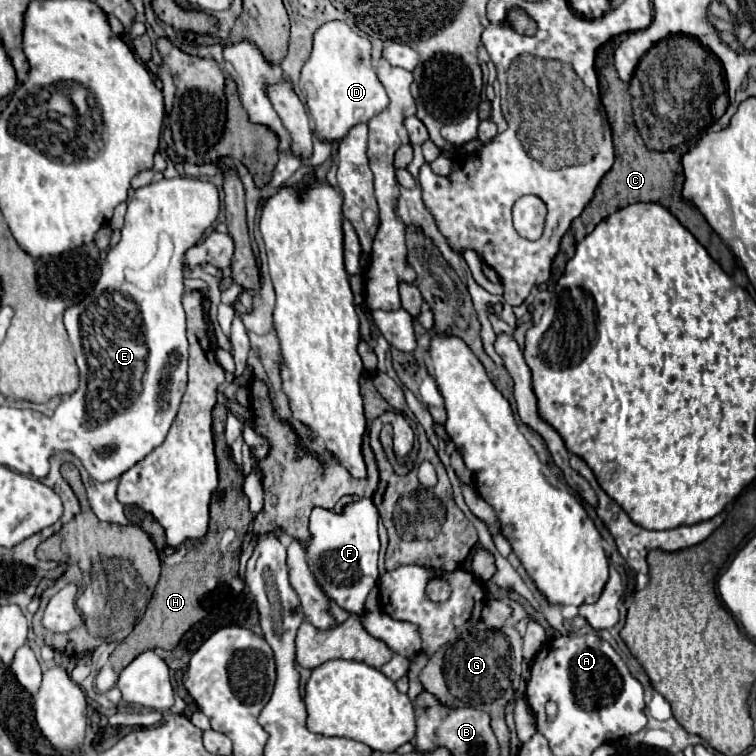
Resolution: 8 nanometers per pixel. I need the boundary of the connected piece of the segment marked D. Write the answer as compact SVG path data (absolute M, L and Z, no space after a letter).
M331 20L315 30L313 52L305 62L299 88L307 100L309 114L315 122L315 134L321 140L341 140L347 130L359 122L369 122L387 104L389 96L371 66L371 42L355 34L345 22Z

